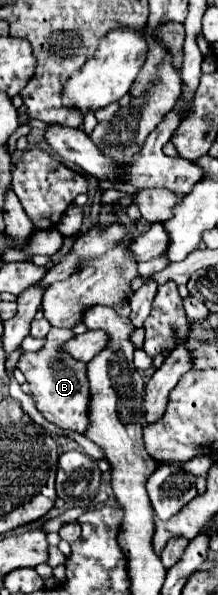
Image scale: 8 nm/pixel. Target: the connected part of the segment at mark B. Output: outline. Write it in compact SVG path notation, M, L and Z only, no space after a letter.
M50 329L46 335L46 345L38 353L26 353L18 361L18 369L24 373L26 381L30 383L32 393L36 395L36 407L38 411L54 425L62 429L74 429L78 433L84 433L88 427L86 419L86 367L84 363L78 363L70 359L68 355L62 355L60 347L66 339L74 337L70 329Z

